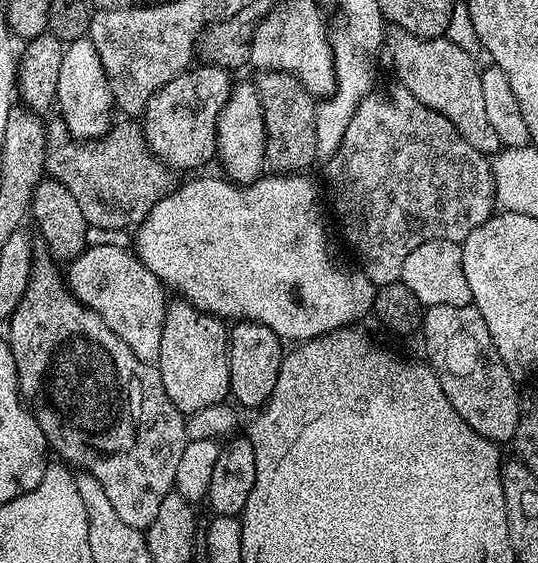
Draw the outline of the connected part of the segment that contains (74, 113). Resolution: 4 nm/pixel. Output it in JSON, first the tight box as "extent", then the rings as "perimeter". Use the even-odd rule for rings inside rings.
{"extent":[56,38,115,140],"perimeter":[[[88,38],[65,44],[63,66],[59,66],[56,107],[59,109],[60,119],[65,121],[69,135],[74,140],[90,139],[91,134],[102,131],[101,124],[110,123],[109,115],[115,112],[111,86],[108,85],[99,53]]]}

